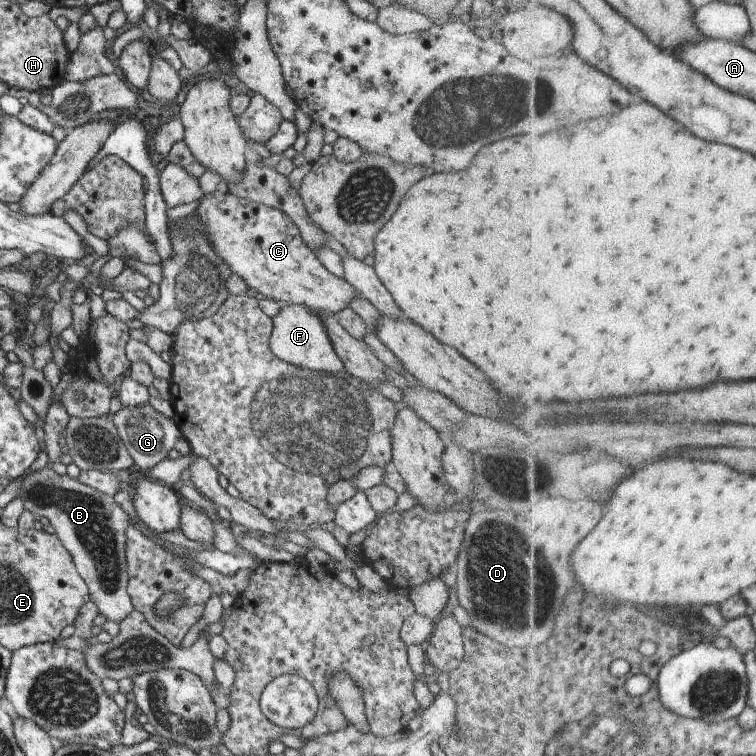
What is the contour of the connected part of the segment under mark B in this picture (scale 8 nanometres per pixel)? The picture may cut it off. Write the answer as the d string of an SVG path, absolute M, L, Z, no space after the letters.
M48 465L31 474L23 474L20 489L15 498L23 500L23 510L33 513L37 518L45 517L49 524L55 529L54 535L59 543L69 552L69 557L75 566L76 572L87 586L90 602L95 604L97 614L105 618L105 622L119 623L133 606L127 596L127 574L125 568L125 538L123 532L127 526L131 527L128 514L115 504L111 496L101 494L93 488L81 484L79 480L69 478L66 474L59 476Z

